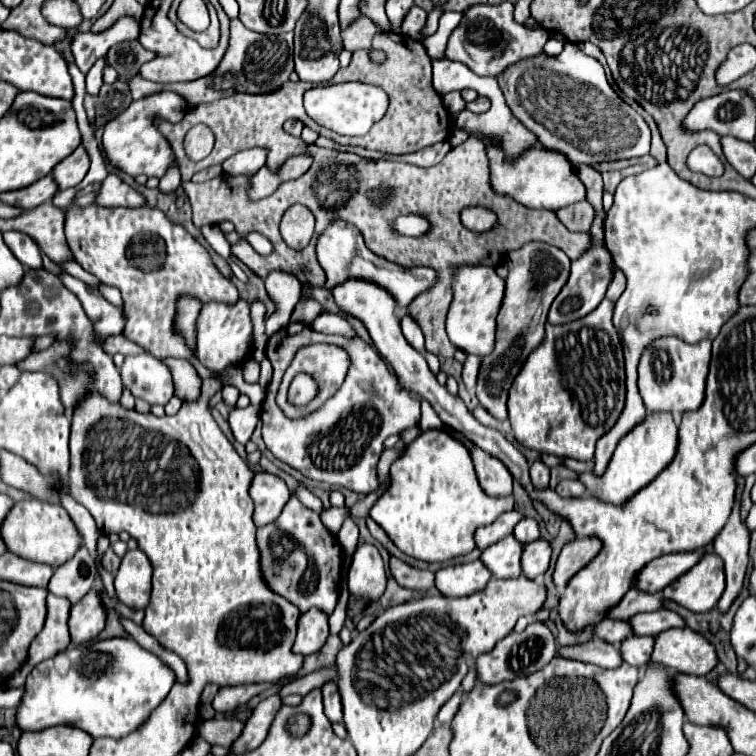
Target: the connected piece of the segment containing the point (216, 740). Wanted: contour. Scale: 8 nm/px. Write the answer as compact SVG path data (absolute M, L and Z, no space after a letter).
M216 717L216 719L200 723L196 737L208 741L210 745L230 747L236 741L236 737L242 733L242 729L244 729L244 723L232 717Z

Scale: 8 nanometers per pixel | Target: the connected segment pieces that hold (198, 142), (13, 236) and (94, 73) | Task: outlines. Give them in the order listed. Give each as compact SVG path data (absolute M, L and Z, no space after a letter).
M194 125L194 127L186 133L186 139L184 139L186 155L188 155L192 161L200 161L200 159L204 159L204 157L212 151L214 142L214 134L208 129L208 125Z
M6 231L4 241L20 263L24 263L30 269L40 269L42 267L40 247L36 245L36 241L32 237L28 237L26 233L20 233L20 231Z
M98 59L86 75L86 91L90 95L98 95L98 91L102 87L102 69L104 69L104 59Z

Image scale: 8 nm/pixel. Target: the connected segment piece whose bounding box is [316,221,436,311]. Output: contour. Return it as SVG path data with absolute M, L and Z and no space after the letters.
M332 221L324 233L318 235L318 243L316 243L316 257L320 267L326 273L326 289L332 289L334 285L338 285L344 279L366 279L366 281L374 281L376 285L382 285L398 303L398 307L404 311L406 305L412 301L412 297L418 297L420 293L432 289L432 285L436 283L436 271L428 269L428 267L400 267L392 261L384 261L384 257L374 255L366 243L364 237L360 235L360 231L348 223L348 221Z

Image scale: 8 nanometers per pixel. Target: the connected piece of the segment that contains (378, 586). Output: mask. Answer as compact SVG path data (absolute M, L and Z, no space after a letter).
M364 543L358 545L350 571L348 571L348 589L354 595L364 595L370 601L376 601L386 589L386 571L384 561L376 545Z

